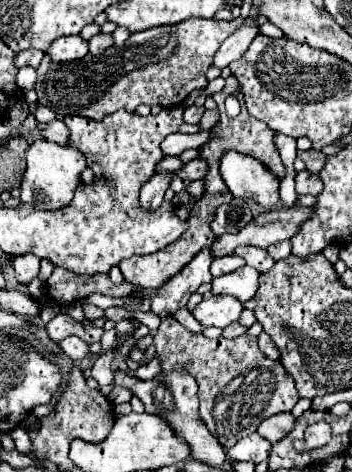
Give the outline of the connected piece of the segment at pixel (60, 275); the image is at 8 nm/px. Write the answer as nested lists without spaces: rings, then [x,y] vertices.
[[[54,268],[52,276],[46,282],[46,290],[48,290],[50,300],[54,300],[56,304],[70,304],[90,294],[96,294],[96,292],[112,296],[112,298],[130,296],[130,294],[140,292],[140,288],[136,288],[130,282],[122,282],[120,286],[112,284],[108,274],[78,276],[74,272],[66,272],[64,268]]]

